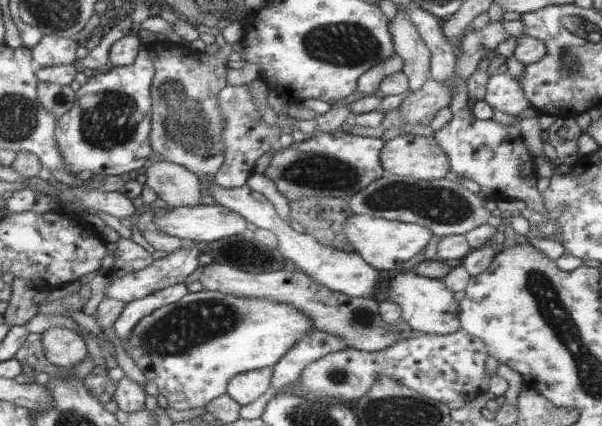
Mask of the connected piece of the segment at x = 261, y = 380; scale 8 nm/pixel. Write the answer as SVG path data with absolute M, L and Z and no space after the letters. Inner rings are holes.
M273 367L242 371L235 374L225 388L225 393L241 406L250 404L270 386Z

